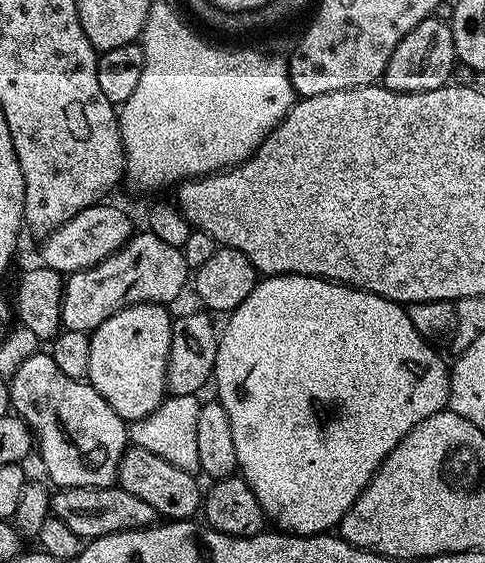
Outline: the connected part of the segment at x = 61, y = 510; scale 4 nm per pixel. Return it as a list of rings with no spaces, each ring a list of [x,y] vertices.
[[[118,485],[110,487],[61,487],[52,494],[51,515],[65,521],[73,533],[84,541],[100,539],[122,531],[136,531],[142,527],[154,527],[157,516],[153,505],[141,501],[141,497],[133,497],[133,493],[125,493]]]

